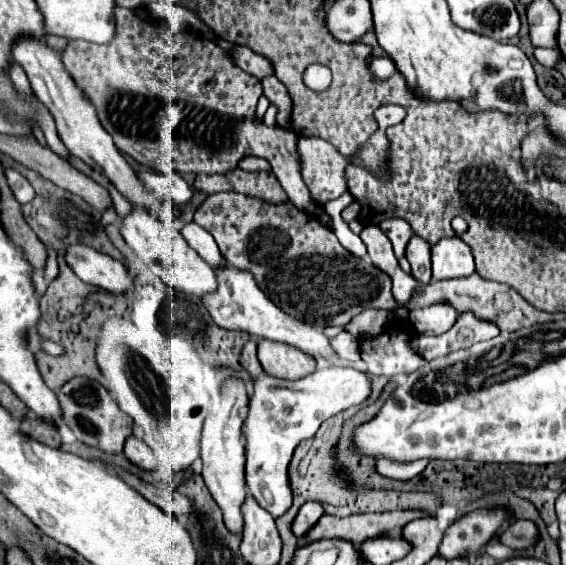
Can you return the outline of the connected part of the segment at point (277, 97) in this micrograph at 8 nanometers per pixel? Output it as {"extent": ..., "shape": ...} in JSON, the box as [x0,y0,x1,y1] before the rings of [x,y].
{"extent":[261,77,291,127],"shape":[[[267,77],[261,81],[263,85],[263,93],[269,97],[271,103],[275,103],[279,107],[277,113],[277,123],[283,127],[289,127],[289,115],[291,115],[291,97],[287,93],[287,87],[277,79],[277,77]]]}

